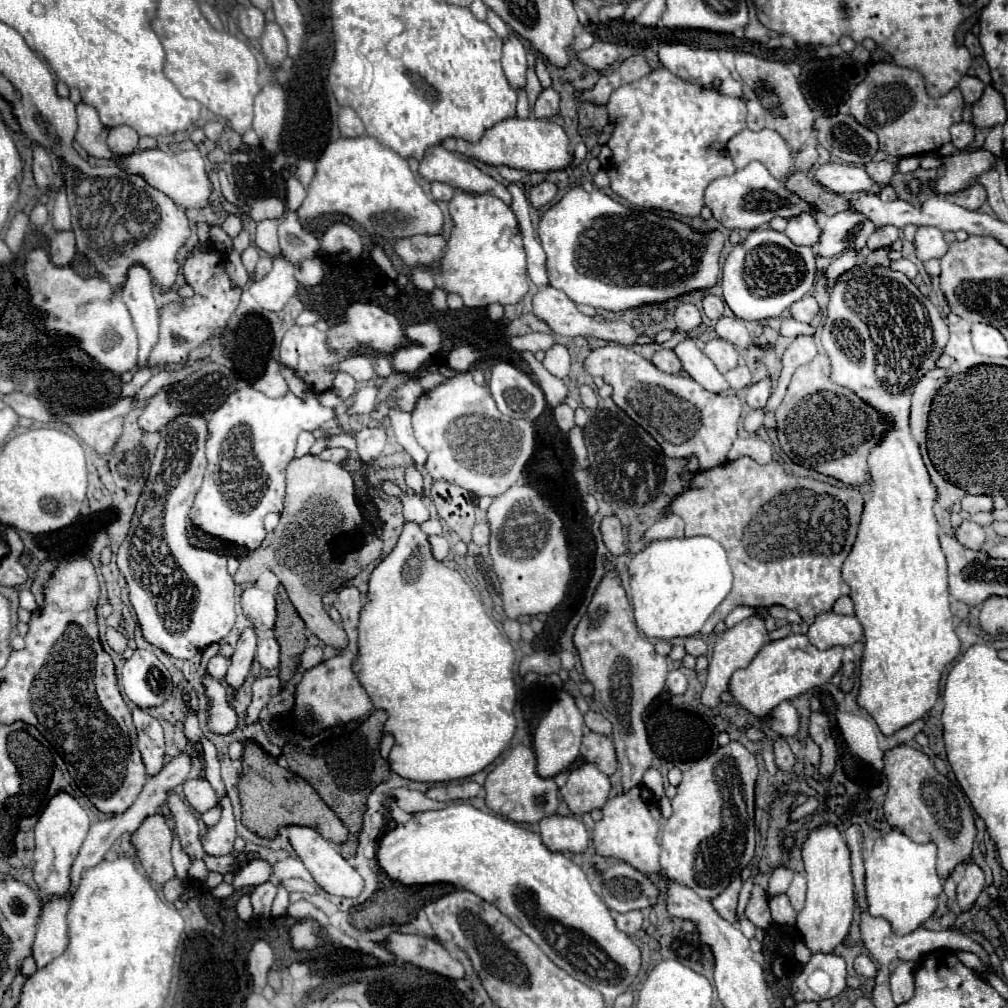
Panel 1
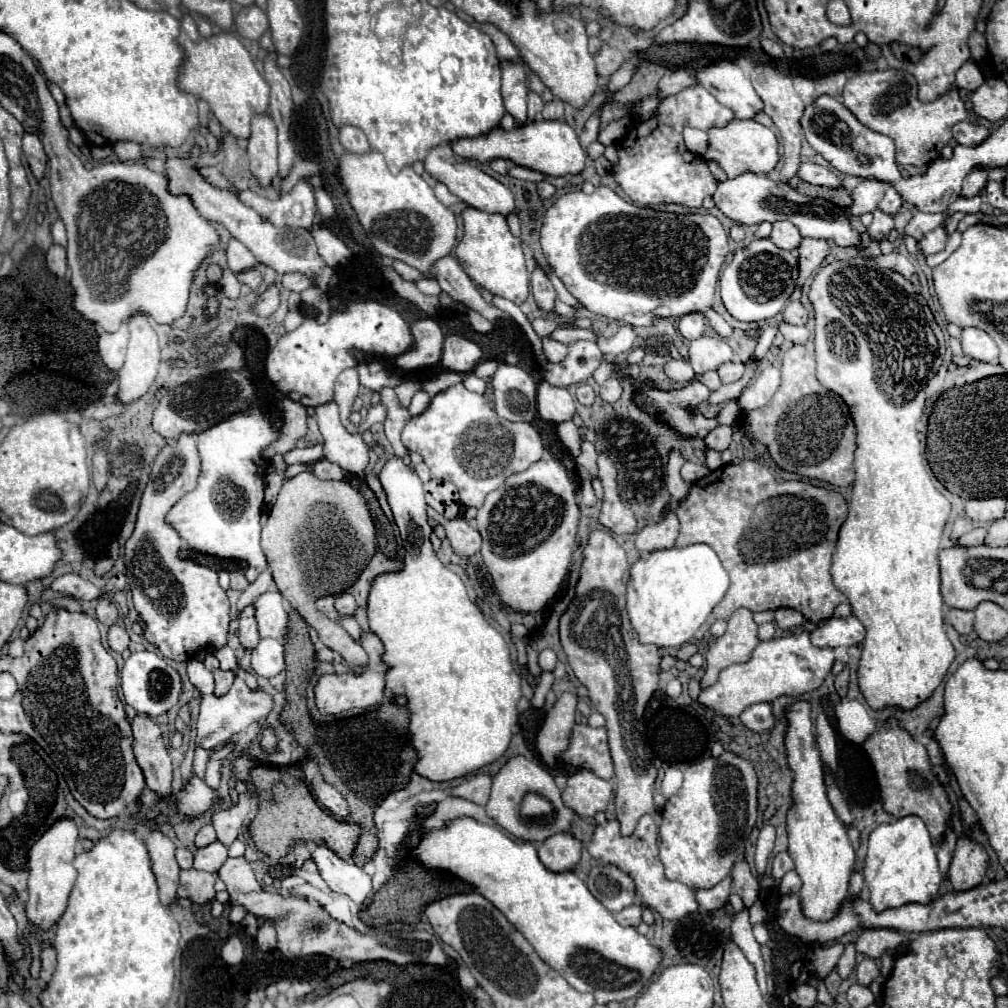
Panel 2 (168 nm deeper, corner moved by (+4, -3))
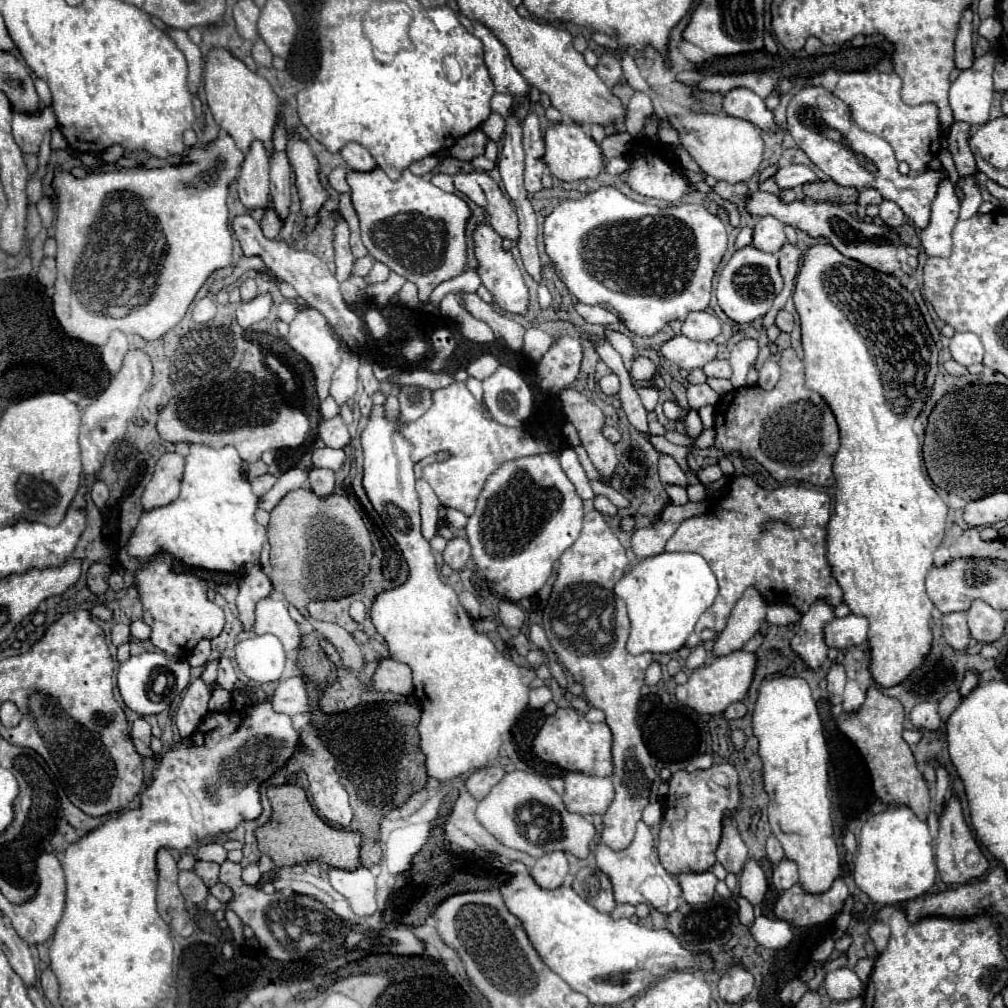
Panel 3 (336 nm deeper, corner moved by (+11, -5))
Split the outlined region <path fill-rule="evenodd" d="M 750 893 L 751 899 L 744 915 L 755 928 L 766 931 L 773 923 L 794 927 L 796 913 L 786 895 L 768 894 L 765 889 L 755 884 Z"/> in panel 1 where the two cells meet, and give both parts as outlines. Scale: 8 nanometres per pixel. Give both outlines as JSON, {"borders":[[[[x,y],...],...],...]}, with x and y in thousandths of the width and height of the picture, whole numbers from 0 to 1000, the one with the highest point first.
{"borders":[[[[748,877],[744,886],[745,892],[741,897],[738,908],[747,916],[749,921],[760,924],[767,917],[762,901],[760,884],[755,879]]],[[[760,886],[762,901],[767,916],[788,920],[790,906],[780,888],[767,888]]]]}

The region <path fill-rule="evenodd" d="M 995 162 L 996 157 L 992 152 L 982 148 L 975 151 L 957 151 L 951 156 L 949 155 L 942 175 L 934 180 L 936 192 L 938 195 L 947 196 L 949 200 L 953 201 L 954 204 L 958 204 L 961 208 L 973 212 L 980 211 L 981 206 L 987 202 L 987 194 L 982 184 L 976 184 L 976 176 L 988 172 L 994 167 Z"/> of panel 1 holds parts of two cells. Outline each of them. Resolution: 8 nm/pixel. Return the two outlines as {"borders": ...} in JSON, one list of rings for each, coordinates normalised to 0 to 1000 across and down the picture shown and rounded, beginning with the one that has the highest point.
{"borders":[[[[974,147],[967,150],[949,150],[941,154],[935,174],[927,179],[929,190],[939,195],[948,192],[967,181],[968,175],[984,168],[987,161],[988,156],[984,151]]],[[[965,181],[951,188],[948,192],[940,194],[941,198],[946,202],[950,202],[953,206],[959,208],[972,209],[973,204],[979,200],[979,192],[974,183],[968,183]]]]}

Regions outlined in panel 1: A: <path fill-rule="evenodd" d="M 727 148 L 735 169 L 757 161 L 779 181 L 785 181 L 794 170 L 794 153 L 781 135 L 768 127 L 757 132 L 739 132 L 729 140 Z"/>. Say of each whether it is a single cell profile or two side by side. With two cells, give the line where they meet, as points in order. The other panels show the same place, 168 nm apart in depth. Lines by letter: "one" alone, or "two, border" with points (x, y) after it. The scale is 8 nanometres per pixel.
A: one

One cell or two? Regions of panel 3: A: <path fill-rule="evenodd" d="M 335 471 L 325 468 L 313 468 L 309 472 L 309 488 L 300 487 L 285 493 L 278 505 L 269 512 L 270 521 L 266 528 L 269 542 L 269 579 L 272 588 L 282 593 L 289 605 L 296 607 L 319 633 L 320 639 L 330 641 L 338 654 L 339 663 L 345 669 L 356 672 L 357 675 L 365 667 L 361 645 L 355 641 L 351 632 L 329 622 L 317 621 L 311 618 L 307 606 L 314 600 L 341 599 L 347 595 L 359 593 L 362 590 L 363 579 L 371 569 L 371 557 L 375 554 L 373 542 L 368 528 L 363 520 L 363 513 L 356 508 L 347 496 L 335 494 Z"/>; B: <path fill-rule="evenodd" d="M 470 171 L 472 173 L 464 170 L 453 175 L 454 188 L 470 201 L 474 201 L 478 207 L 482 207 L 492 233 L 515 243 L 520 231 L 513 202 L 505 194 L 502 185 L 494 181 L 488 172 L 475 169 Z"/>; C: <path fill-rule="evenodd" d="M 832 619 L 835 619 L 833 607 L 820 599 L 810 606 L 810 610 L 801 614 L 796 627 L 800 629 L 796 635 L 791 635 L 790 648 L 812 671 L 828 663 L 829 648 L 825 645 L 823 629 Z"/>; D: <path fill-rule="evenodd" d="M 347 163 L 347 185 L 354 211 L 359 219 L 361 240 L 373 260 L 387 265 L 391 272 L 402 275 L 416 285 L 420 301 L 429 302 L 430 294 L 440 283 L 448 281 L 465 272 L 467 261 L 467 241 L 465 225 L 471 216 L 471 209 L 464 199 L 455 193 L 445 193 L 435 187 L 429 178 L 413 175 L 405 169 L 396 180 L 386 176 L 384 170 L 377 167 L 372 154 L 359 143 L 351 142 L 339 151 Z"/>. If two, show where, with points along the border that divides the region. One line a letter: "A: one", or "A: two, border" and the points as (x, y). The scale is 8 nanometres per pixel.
A: two, border (308, 488), (311, 488), (319, 495), (333, 492)
B: one
C: one
D: two, border (376, 166), (370, 170), (348, 169)

